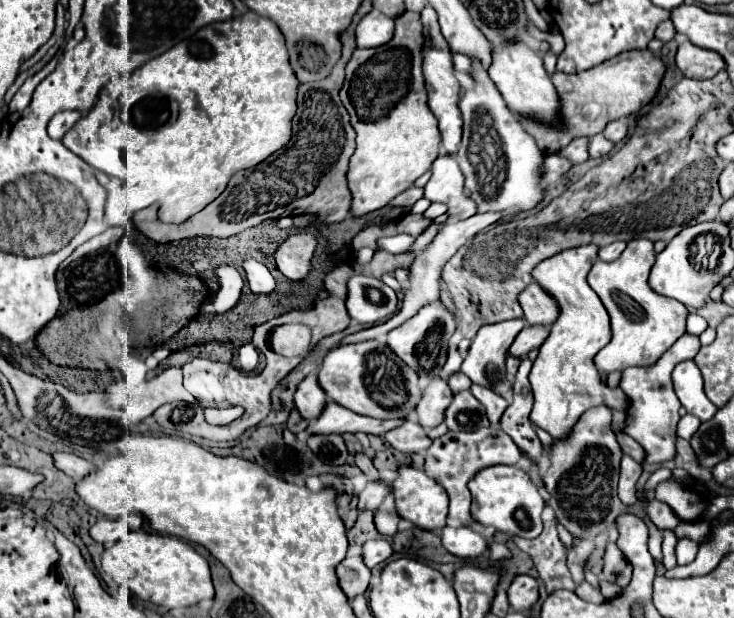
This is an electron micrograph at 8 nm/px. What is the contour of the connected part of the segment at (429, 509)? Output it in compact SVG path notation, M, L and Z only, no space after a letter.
M401 467L397 479L393 481L393 497L395 497L395 509L397 515L411 521L417 527L423 529L441 529L447 519L447 491L431 477L425 475L425 471L415 467Z

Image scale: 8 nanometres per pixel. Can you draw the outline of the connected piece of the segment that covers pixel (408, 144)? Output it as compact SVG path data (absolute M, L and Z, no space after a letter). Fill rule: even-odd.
M405 11L401 17L395 19L395 35L389 45L377 49L355 49L351 61L345 67L341 97L347 113L351 115L351 125L357 133L357 149L349 161L349 171L347 171L347 181L353 195L353 203L351 203L353 217L363 217L365 213L389 205L389 201L399 193L403 193L405 189L409 189L413 181L421 177L439 155L441 135L437 129L437 119L427 107L427 91L421 73L421 53L419 53L421 45L423 45L423 35L421 35L419 13ZM381 53L395 53L395 55L393 59L381 61Z

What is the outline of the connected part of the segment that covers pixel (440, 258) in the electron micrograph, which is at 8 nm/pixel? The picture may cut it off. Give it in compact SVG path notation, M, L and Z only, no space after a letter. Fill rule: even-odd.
M475 213L473 217L467 217L467 219L449 219L441 229L439 233L435 235L435 239L427 245L427 249L423 249L423 253L415 259L415 263L411 265L411 277L409 277L409 287L405 289L403 293L403 303L401 303L401 309L391 317L387 319L385 323L379 323L379 325L373 325L369 329L363 329L363 331L357 331L353 335L347 335L345 339L341 339L341 345L345 343L359 343L359 341L369 341L369 339L379 339L381 335L387 335L391 329L399 327L401 323L405 323L409 317L413 317L417 313L419 307L431 303L431 301L437 301L439 297L439 281L441 281L441 269L443 265L457 253L459 247L463 247L467 241L473 239L473 235L477 235L479 231L483 231L485 227L497 223L501 219L501 213Z

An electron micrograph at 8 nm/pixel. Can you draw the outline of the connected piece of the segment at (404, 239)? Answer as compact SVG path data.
M393 235L393 237L383 237L379 241L379 247L389 253L405 253L411 249L413 243L415 243L415 237L411 235Z

